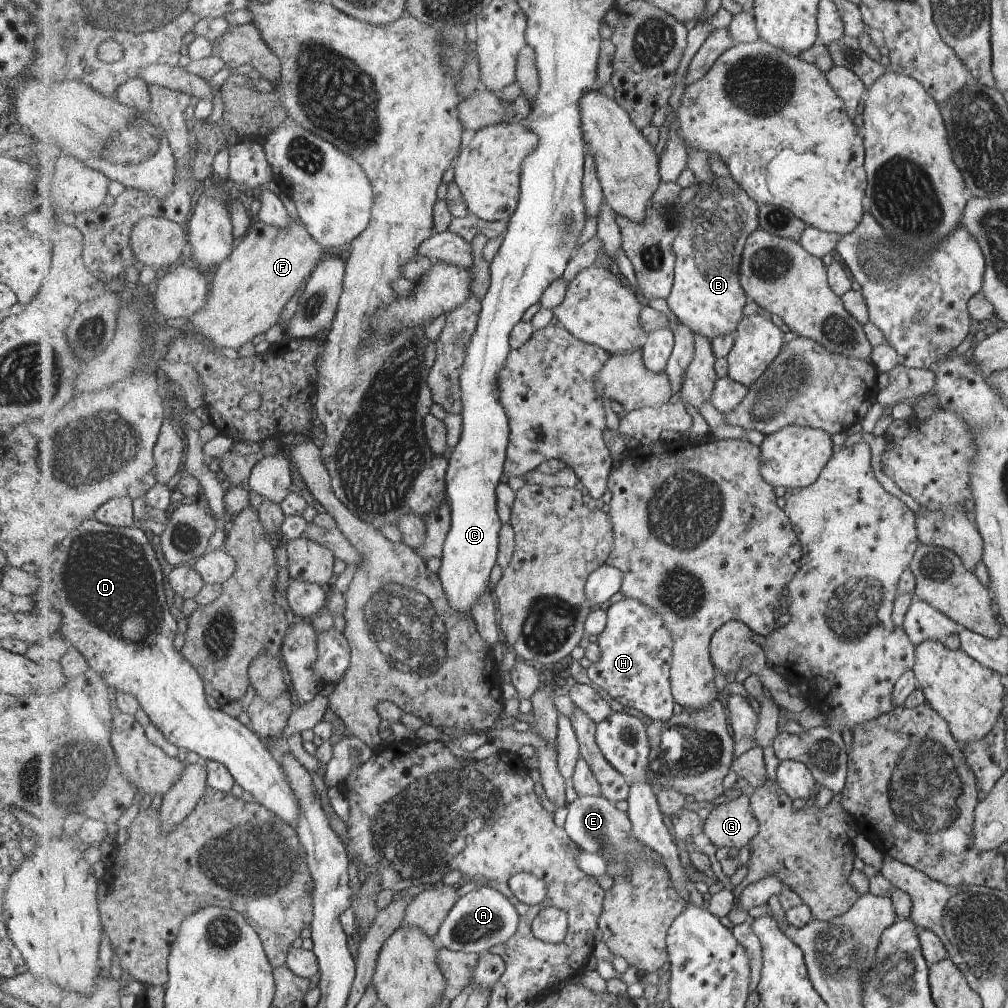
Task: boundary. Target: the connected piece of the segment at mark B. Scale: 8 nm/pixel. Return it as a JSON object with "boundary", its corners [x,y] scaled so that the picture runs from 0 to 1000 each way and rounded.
{"boundary":[[[691,171],[691,181],[686,184],[686,199],[681,211],[683,220],[669,240],[672,255],[667,291],[661,296],[664,306],[691,332],[699,332],[705,337],[715,332],[728,331],[739,315],[737,306],[744,296],[735,280],[735,261],[738,244],[743,234],[755,226],[755,203],[747,198],[729,179],[726,171]]]}

